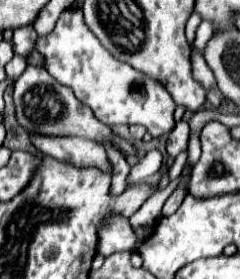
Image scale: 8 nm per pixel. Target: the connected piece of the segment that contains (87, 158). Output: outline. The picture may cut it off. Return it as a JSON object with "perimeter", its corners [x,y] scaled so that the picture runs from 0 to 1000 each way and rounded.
{"perimeter":[[[125,484],[125,505],[183,556],[300,577],[308,591],[400,591],[467,620],[467,591],[450,584],[433,534],[392,505],[358,505],[342,491],[158,491],[158,484]]]}

